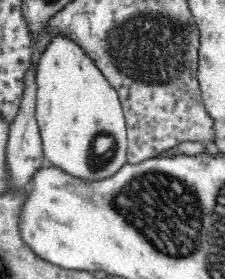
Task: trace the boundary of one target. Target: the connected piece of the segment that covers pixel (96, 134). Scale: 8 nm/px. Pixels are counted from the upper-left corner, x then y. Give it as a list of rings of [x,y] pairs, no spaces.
[[[54,27],[46,34],[45,44],[37,56],[36,74],[37,120],[50,165],[77,177],[103,178],[112,176],[126,164],[126,118],[118,92],[110,85],[93,57]]]

